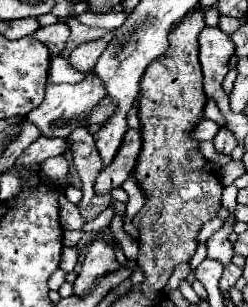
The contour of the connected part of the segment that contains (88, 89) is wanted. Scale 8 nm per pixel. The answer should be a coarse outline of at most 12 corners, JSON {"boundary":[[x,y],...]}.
{"boundary":[[86,74],[80,84],[46,84],[26,120],[42,136],[66,138],[106,96]]}

